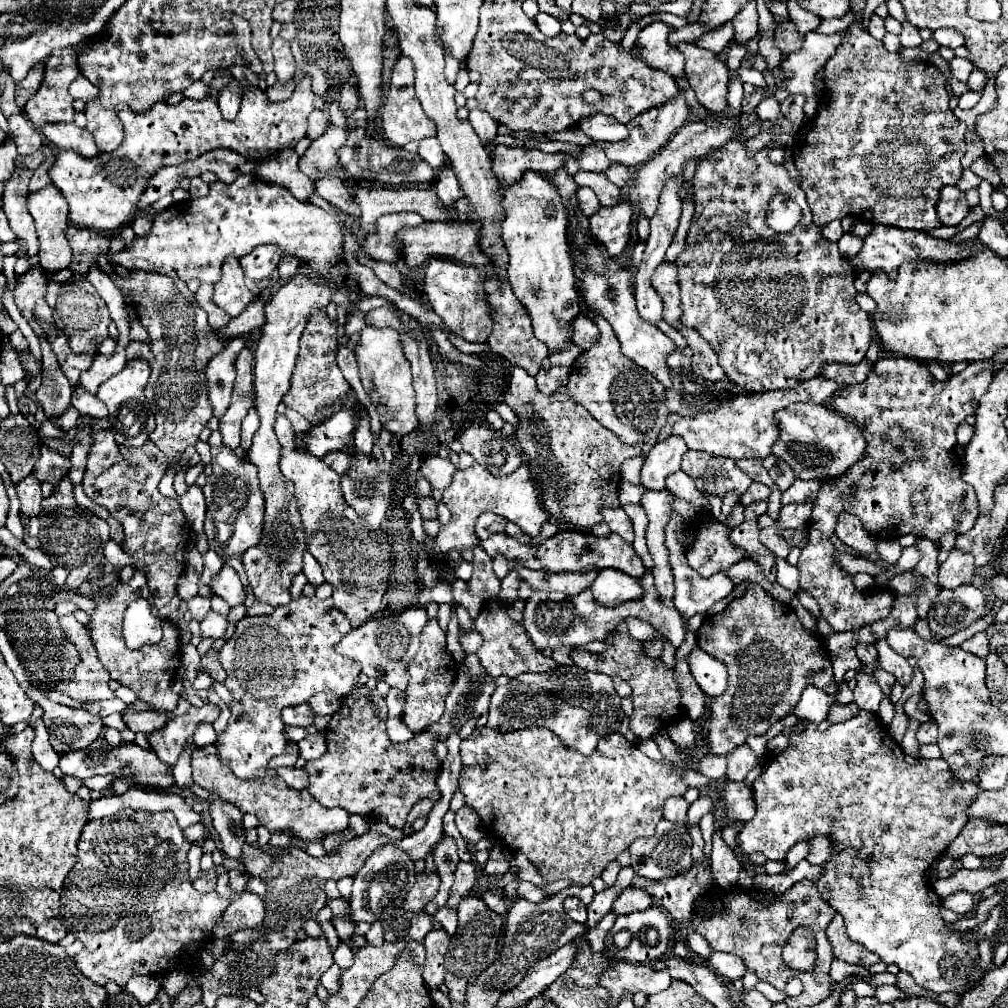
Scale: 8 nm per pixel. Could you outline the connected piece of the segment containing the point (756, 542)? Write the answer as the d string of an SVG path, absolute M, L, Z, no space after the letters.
M768 500L754 502L754 504L746 506L744 508L744 522L732 530L730 538L736 546L740 546L746 552L746 556L760 562L766 578L770 582L774 582L776 580L776 556L766 546L762 546L760 528L758 528L758 516L764 514L764 510L766 510L764 506L768 506Z

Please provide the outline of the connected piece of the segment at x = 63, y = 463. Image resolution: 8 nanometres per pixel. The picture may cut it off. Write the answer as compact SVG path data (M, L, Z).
M44 446L42 456L34 466L34 476L40 482L50 482L56 488L58 482L68 474L68 468L70 468L70 460L66 456L60 456L58 452Z

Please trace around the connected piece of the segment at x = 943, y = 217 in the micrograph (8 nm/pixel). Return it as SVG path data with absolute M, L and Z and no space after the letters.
M944 186L938 200L938 216L944 226L958 226L970 212L966 194L956 186Z

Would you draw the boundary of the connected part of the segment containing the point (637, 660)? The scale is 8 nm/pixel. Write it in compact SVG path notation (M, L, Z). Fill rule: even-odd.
M618 630L608 634L604 642L608 644L608 648L604 652L600 652L600 654L594 654L594 652L588 652L588 650L580 650L580 648L572 648L572 660L574 660L574 664L578 664L584 670L602 672L602 674L608 674L609 662L614 662L612 673L621 676L623 680L632 686L632 696L630 698L632 698L632 704L634 704L634 712L630 716L630 730L638 738L650 738L652 732L662 728L665 724L664 722L668 722L676 715L677 718L682 716L680 693L678 692L674 672L670 668L666 668L664 662L652 660L642 650L642 642L634 640L628 634L620 634Z

